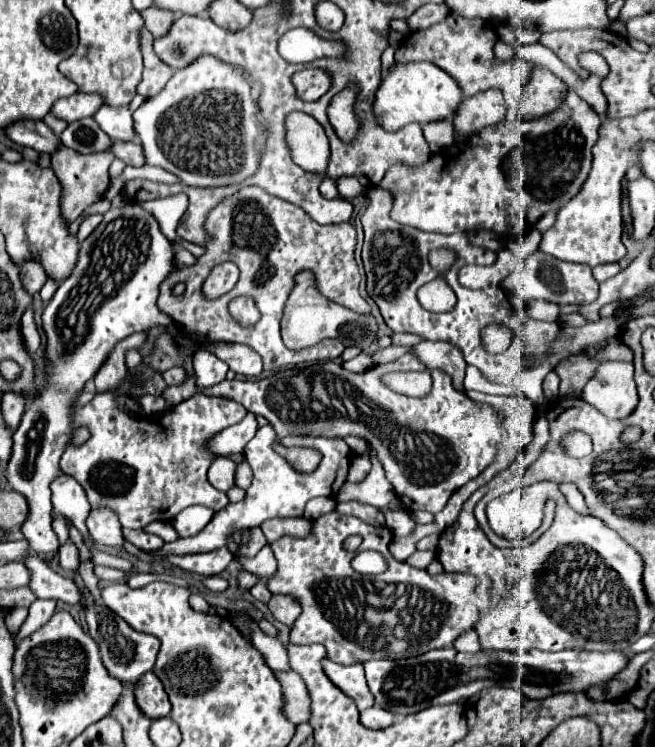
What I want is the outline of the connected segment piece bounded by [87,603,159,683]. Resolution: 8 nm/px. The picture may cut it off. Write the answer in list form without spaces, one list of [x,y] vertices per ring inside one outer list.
[[[101,603],[97,605],[87,605],[87,625],[89,625],[89,635],[97,641],[101,649],[101,659],[103,665],[109,669],[109,673],[125,683],[135,683],[141,675],[153,669],[155,657],[159,653],[159,639],[153,635],[137,633],[133,631],[123,619],[119,619],[115,613],[105,609]]]

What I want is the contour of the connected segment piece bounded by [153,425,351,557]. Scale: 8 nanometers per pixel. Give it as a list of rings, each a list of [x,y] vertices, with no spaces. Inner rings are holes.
[[[271,425],[259,427],[255,437],[247,443],[245,447],[245,459],[253,469],[253,483],[251,487],[245,491],[245,499],[239,503],[229,503],[227,507],[223,507],[221,511],[217,511],[213,515],[213,519],[207,523],[207,527],[197,533],[195,537],[187,537],[187,539],[177,539],[173,543],[165,543],[161,551],[153,553],[153,555],[167,555],[167,553],[205,553],[205,551],[213,551],[225,545],[225,537],[229,533],[235,533],[239,529],[253,529],[259,527],[263,521],[273,519],[273,517],[299,517],[303,513],[303,507],[309,499],[313,497],[335,497],[339,487],[347,481],[347,471],[349,471],[349,459],[351,459],[351,449],[347,447],[347,443],[343,439],[329,439],[329,437],[283,437],[281,443],[285,445],[309,445],[321,451],[323,459],[317,467],[317,473],[309,473],[309,475],[301,475],[295,473],[289,463],[285,463],[269,445],[275,441],[275,429],[271,429]]]

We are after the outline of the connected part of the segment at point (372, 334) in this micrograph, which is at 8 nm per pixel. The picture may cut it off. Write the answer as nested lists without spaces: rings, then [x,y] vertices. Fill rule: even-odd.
[[[303,271],[299,277],[295,277],[295,287],[287,299],[285,315],[281,321],[281,337],[289,349],[305,349],[315,343],[319,343],[325,337],[339,339],[345,347],[369,347],[377,339],[377,323],[371,315],[359,315],[345,307],[339,307],[331,301],[327,301],[317,289],[315,289],[315,277],[311,273]]]

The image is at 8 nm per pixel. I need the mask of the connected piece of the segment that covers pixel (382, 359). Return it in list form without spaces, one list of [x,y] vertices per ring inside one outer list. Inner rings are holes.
[[[387,347],[387,349],[379,349],[379,351],[375,351],[371,357],[373,357],[373,363],[377,365],[377,363],[389,363],[389,361],[395,361],[395,359],[399,359],[401,355],[405,355],[409,349],[407,347]]]

